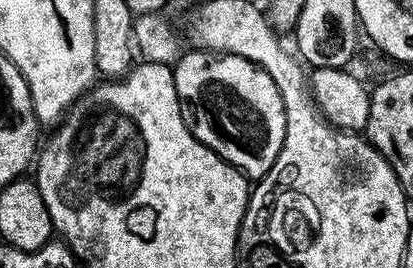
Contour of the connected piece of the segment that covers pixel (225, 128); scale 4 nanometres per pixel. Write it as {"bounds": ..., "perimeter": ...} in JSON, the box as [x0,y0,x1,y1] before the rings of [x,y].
{"bounds":[174,52,286,177],"perimeter":[[[185,52],[174,65],[176,94],[186,127],[245,177],[264,177],[278,159],[286,131],[282,95],[274,79],[237,53],[191,52]]]}

